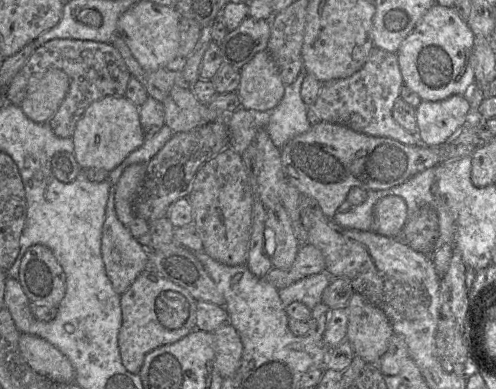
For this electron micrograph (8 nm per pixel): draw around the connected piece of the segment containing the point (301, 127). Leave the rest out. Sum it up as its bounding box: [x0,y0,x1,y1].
[261,70,311,150]

